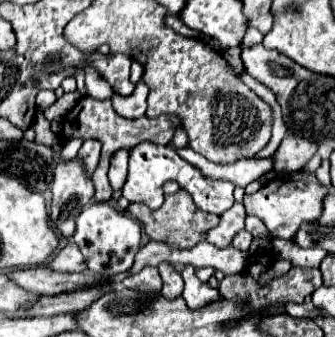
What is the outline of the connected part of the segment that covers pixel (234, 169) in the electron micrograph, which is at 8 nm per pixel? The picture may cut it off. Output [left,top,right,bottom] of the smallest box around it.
[174,148,274,188]

